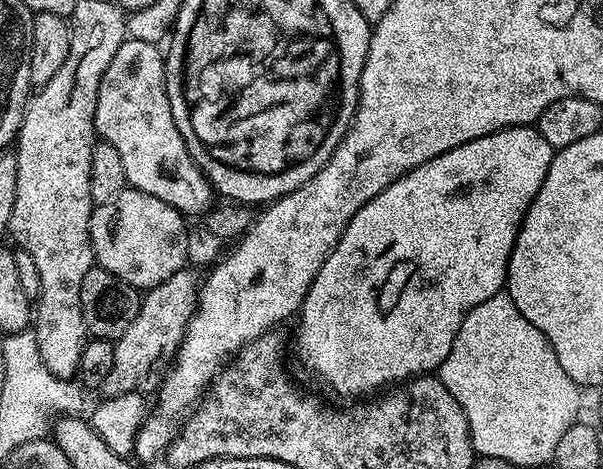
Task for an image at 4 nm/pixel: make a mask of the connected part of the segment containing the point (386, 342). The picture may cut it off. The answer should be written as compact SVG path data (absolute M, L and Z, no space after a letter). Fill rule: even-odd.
M536 126L504 127L501 131L484 135L475 141L467 141L431 161L423 161L423 165L411 169L403 177L387 185L383 193L371 197L371 201L367 201L367 205L360 207L355 217L351 217L351 221L343 229L343 237L339 237L335 249L325 259L325 264L319 269L315 281L311 281L311 289L307 289L307 297L302 301L301 310L295 319L298 361L307 370L314 371L335 394L342 395L345 399L351 398L352 395L368 396L378 389L385 389L419 375L436 372L443 365L447 353L451 353L455 333L459 333L459 325L463 325L467 313L475 305L487 301L487 297L491 297L505 287L505 277L509 273L509 258L521 223L525 220L527 209L532 205L533 198L539 193L547 177L547 169L551 165L554 154L555 148L547 145L547 141L543 141Z

